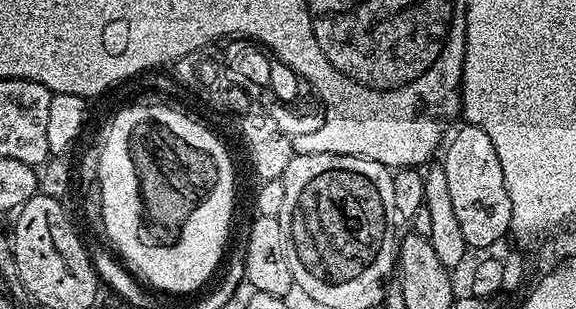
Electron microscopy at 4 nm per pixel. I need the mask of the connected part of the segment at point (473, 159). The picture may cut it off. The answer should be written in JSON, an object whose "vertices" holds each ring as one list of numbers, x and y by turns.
{"vertices":[[461,123,460,129,451,136,443,149,444,173,450,189,450,198,454,205,454,214,458,217,458,227,462,229,462,238,466,238,469,249,492,248,505,235,509,235,512,226,512,207,510,194,506,194,506,178,502,178,502,162,498,162,498,153,494,150,494,142,478,126]]}

